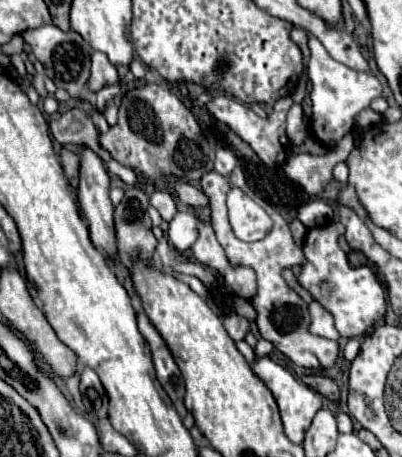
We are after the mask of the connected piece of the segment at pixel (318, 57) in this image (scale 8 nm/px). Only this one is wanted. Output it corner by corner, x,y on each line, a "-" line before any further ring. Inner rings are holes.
309,37
309,51
311,59
307,65
307,73
311,79
311,103
313,103
313,117
311,129
313,137
325,145
337,143
345,133
351,131
355,123
355,115
369,107
375,97
381,97
381,83
371,71
355,71
339,61
335,61
317,37

